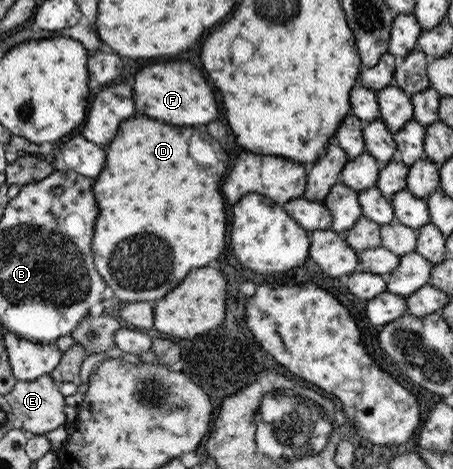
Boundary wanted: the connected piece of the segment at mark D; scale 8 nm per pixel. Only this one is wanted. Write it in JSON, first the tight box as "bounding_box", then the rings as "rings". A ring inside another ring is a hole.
{"bounding_box":[91,116,229,305],"rings":[[[145,116],[127,118],[119,126],[115,140],[109,144],[101,174],[91,184],[99,207],[93,224],[91,256],[95,270],[111,288],[118,305],[129,301],[155,302],[163,298],[187,276],[189,270],[207,266],[225,248],[227,218],[221,180],[229,158],[225,152],[219,152],[219,166],[197,166],[187,154],[187,136],[189,132],[179,126],[173,128]]]}

